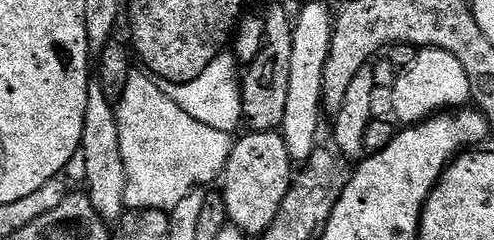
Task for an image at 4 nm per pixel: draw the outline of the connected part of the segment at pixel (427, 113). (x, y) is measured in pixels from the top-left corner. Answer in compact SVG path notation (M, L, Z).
M424 48L420 51L417 62L411 68L398 73L393 90L393 110L395 120L403 126L414 126L430 120L432 116L459 110L472 103L469 78L465 66L457 62L453 54L436 48Z

